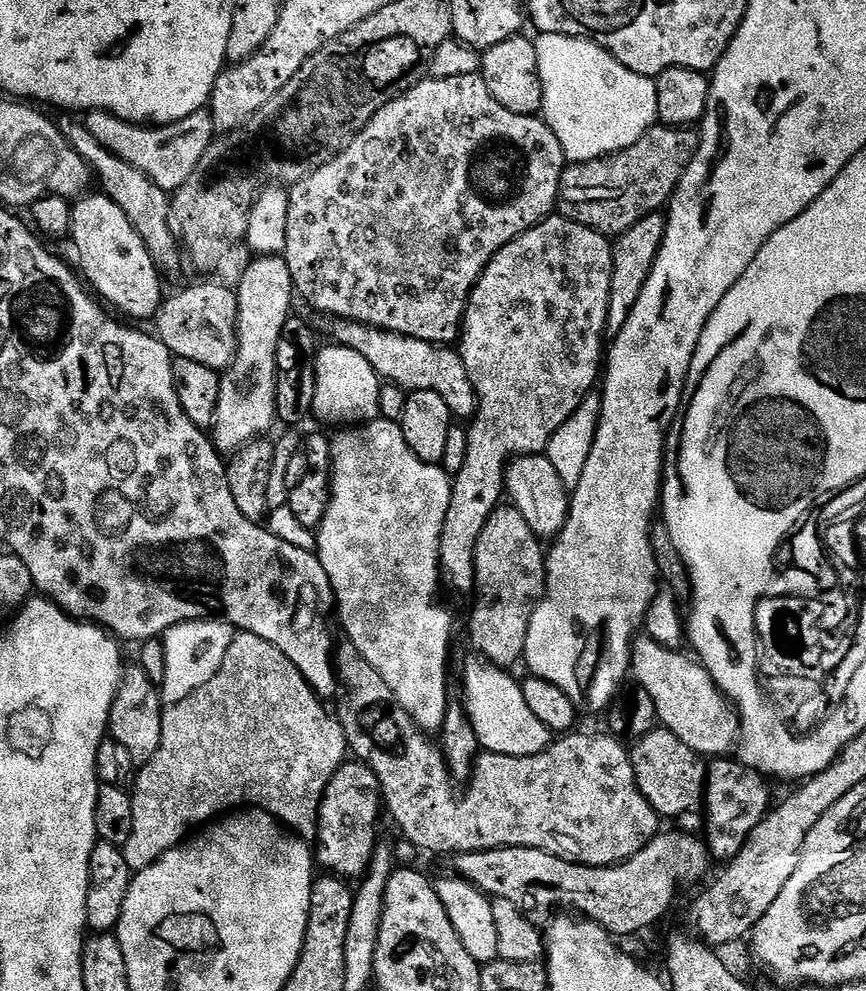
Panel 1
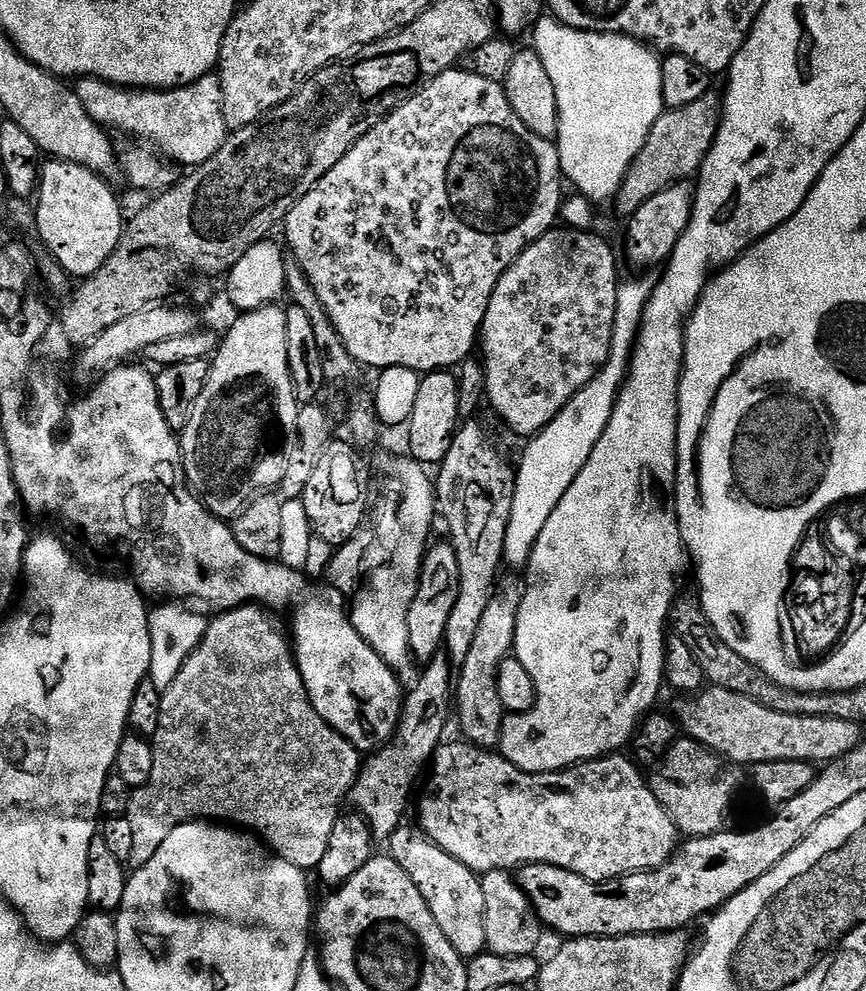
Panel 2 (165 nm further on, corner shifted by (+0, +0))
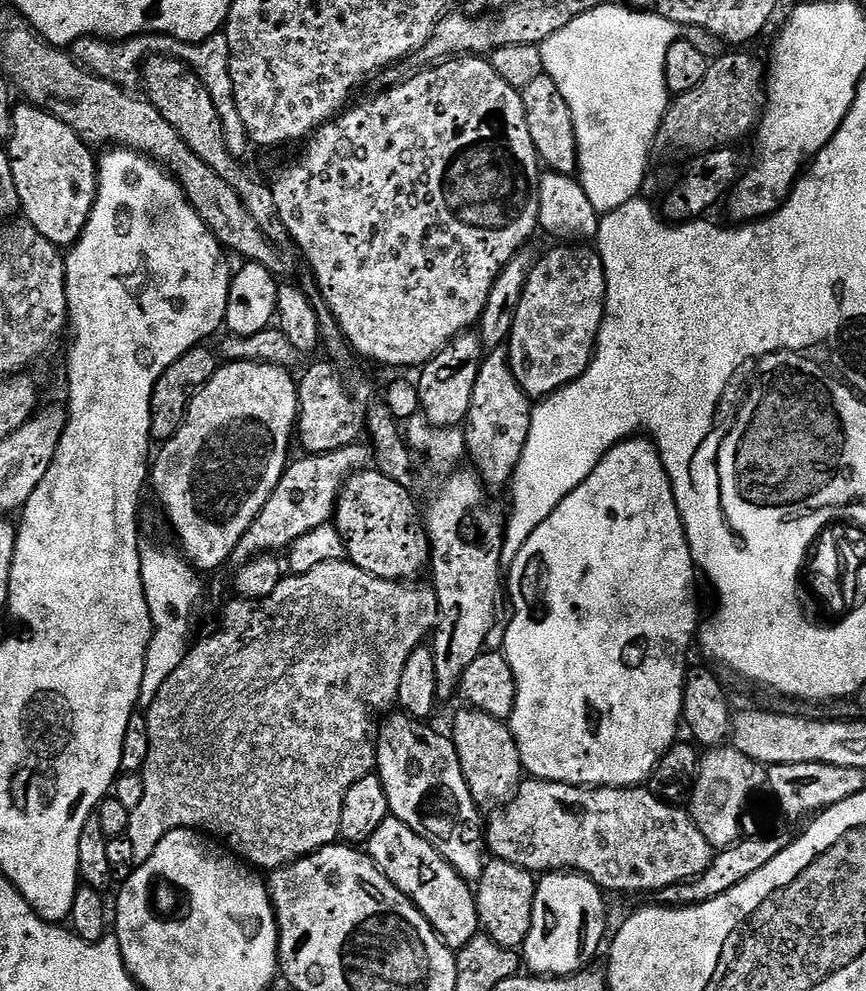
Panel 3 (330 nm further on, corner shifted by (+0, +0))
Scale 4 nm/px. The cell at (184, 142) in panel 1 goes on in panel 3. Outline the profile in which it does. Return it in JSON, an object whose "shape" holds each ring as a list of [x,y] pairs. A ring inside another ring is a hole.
{"shape":[[[223,31],[214,33],[200,44],[187,44],[173,36],[132,36],[129,40],[101,40],[99,36],[84,36],[70,45],[71,56],[86,71],[98,78],[106,78],[106,82],[114,82],[125,90],[135,89],[135,84],[137,87],[141,83],[142,65],[146,57],[155,52],[171,54],[196,71],[206,90],[210,90],[210,94],[216,98],[216,109],[222,118],[226,146],[230,146],[230,154],[241,158],[247,157],[250,141],[246,126],[242,126],[242,118],[238,115],[234,82],[230,82],[230,42]]]}

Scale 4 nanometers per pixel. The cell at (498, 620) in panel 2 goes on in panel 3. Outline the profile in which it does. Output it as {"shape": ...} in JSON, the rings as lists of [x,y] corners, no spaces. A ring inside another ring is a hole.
{"shape":[[[464,706],[452,720],[450,735],[458,750],[458,762],[462,762],[462,774],[466,774],[470,794],[476,799],[477,805],[507,804],[520,787],[525,775],[511,727],[505,721],[480,712],[477,708]]]}

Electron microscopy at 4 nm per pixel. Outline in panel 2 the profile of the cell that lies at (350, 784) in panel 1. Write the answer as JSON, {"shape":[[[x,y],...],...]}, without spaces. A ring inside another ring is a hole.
{"shape":[[[438,654],[417,675],[411,685],[412,693],[405,695],[400,710],[400,724],[396,735],[363,761],[356,784],[350,793],[350,804],[364,817],[368,829],[377,841],[386,842],[396,828],[401,827],[404,807],[412,792],[412,783],[420,771],[436,755],[436,749],[445,739],[448,716],[454,712],[454,668],[447,655]]]}

